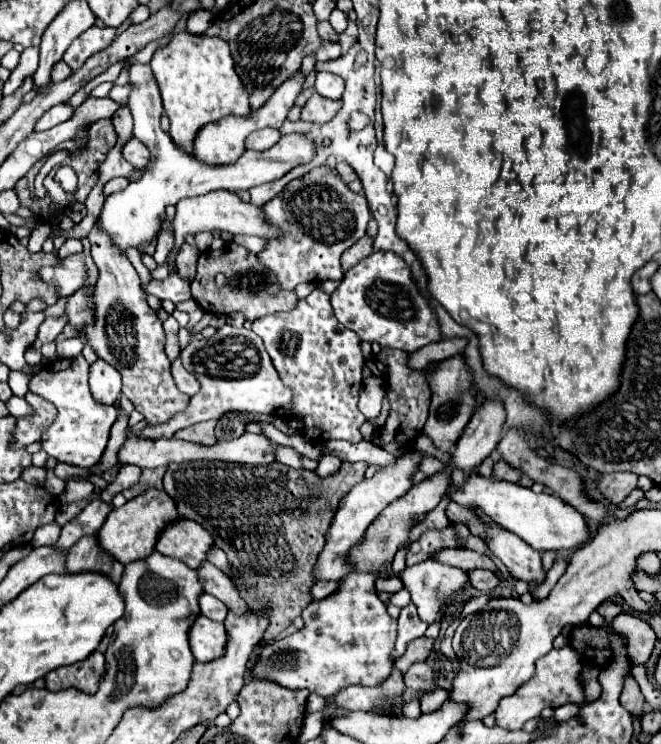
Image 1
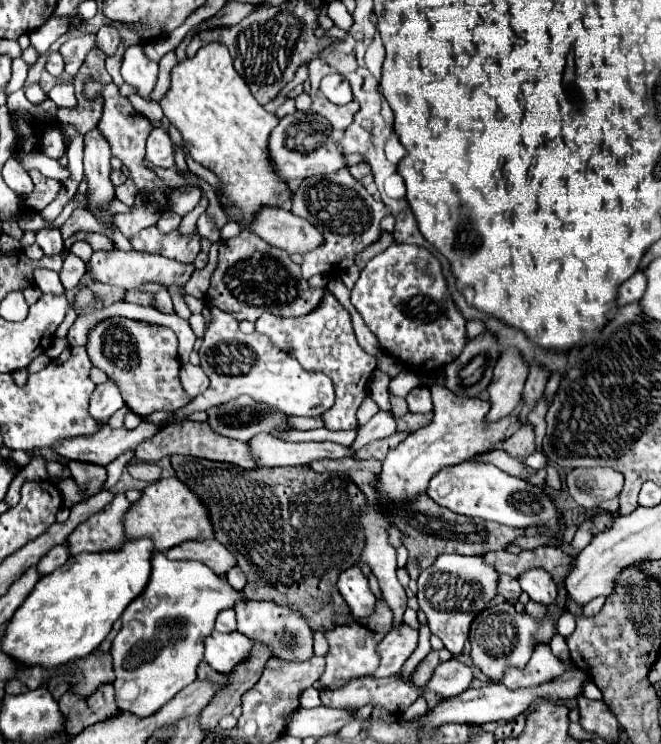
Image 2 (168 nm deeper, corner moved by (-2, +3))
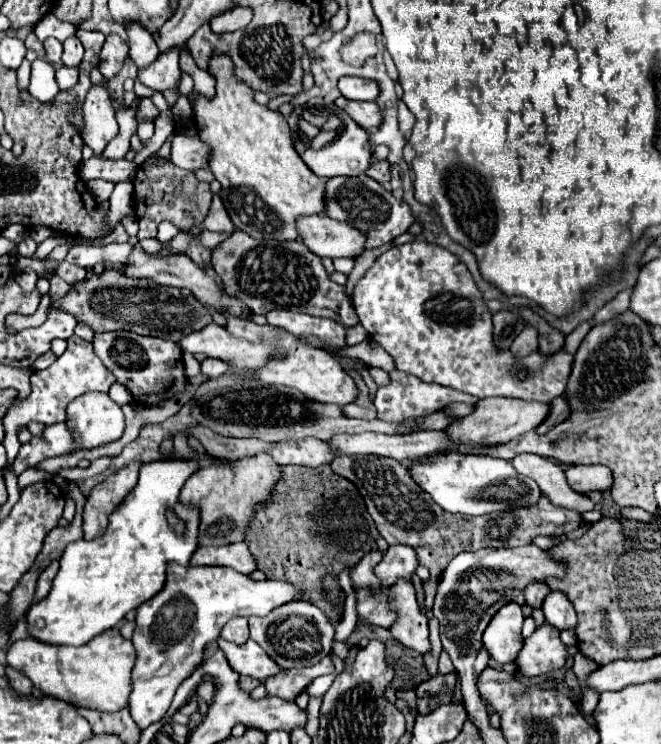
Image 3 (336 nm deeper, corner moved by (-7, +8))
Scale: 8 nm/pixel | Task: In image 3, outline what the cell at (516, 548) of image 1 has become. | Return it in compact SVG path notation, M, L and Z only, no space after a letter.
M550 590L546 594L544 604L542 604L542 612L544 612L546 620L552 626L556 626L558 630L566 630L566 628L576 626L576 612L574 612L570 600L566 598L566 594L560 590Z

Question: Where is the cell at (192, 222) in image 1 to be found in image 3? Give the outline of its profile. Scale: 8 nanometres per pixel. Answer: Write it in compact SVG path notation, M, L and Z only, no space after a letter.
M298 216L296 230L300 242L320 258L356 258L364 250L364 234L350 228L350 224L340 224L328 216Z

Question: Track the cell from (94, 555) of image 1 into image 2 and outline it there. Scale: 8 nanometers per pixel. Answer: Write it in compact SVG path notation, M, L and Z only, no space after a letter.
M125 493L113 497L109 505L105 505L97 515L91 515L69 535L69 551L71 555L79 555L83 551L109 551L117 549L125 541L123 533L123 515L131 503Z

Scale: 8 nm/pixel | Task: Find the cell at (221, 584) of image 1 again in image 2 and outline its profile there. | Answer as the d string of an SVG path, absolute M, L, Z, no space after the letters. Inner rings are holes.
M247 601L235 607L237 631L245 637L263 643L273 657L283 661L307 661L313 657L313 629L297 609L271 601ZM279 635L279 637L277 637Z

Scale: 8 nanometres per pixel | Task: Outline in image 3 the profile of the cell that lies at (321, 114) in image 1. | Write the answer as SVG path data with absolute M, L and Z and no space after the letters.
M338 98L336 106L342 108L366 132L372 132L380 126L382 116L380 116L380 108L374 102L352 102L352 100Z

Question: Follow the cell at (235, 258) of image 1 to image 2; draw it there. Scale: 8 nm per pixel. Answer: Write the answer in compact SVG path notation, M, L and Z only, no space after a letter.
M241 231L237 237L219 243L219 265L211 275L211 287L207 301L217 305L225 313L233 313L239 321L257 321L265 311L279 317L301 317L311 313L323 299L325 289L309 291L307 279L299 273L299 265L291 261L289 253L267 245L261 237Z

